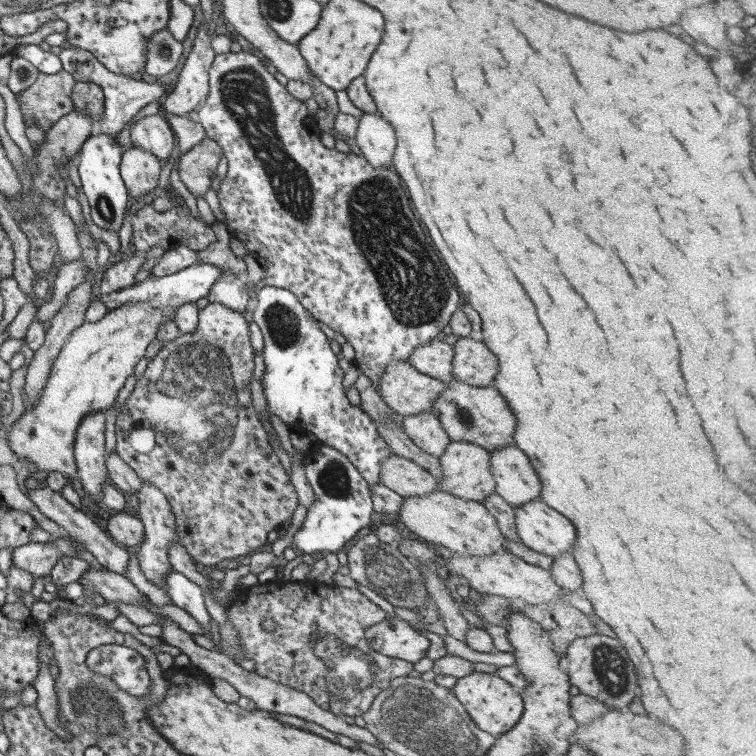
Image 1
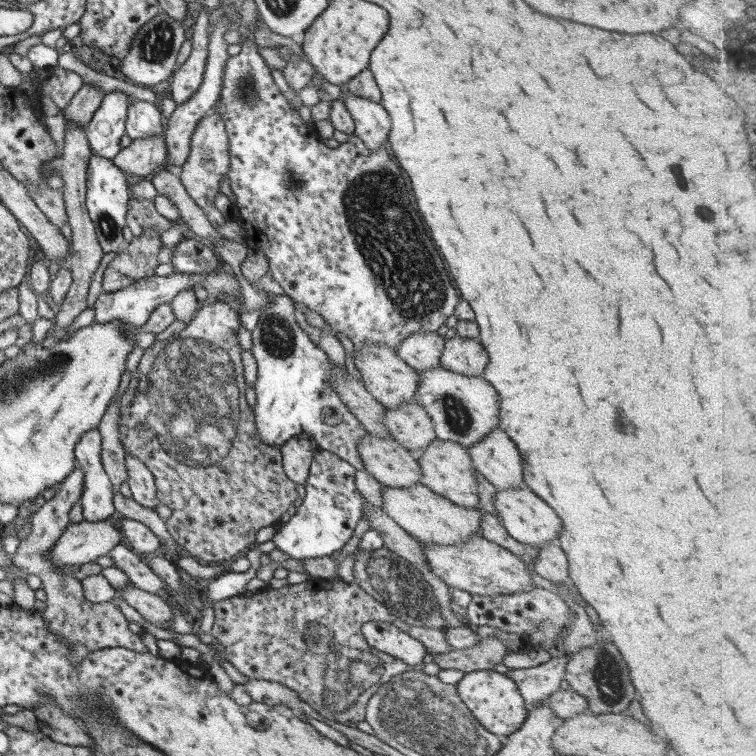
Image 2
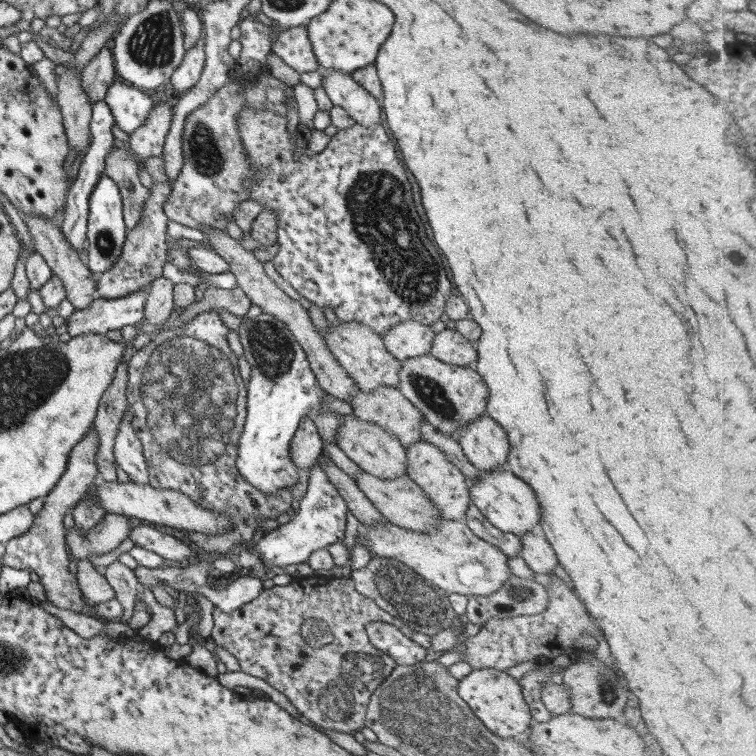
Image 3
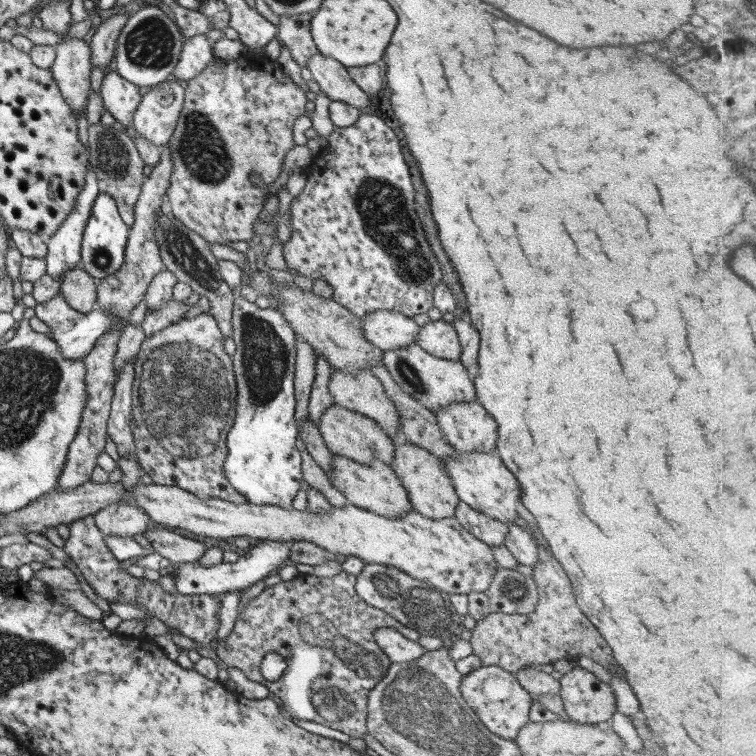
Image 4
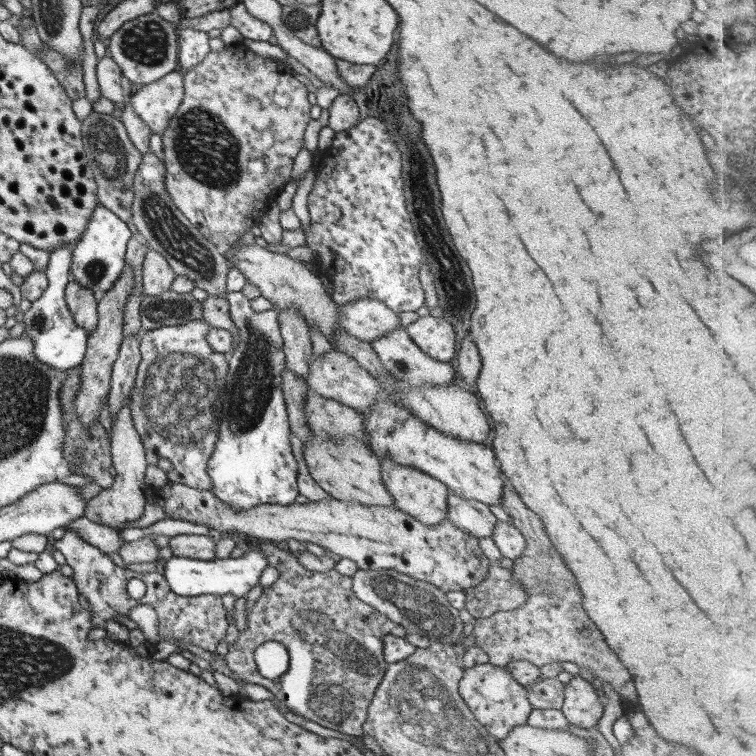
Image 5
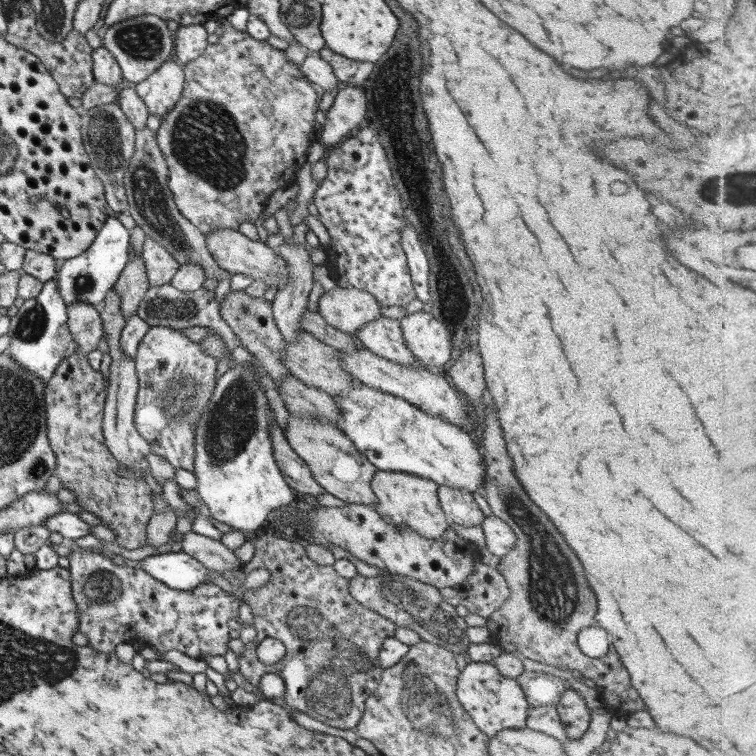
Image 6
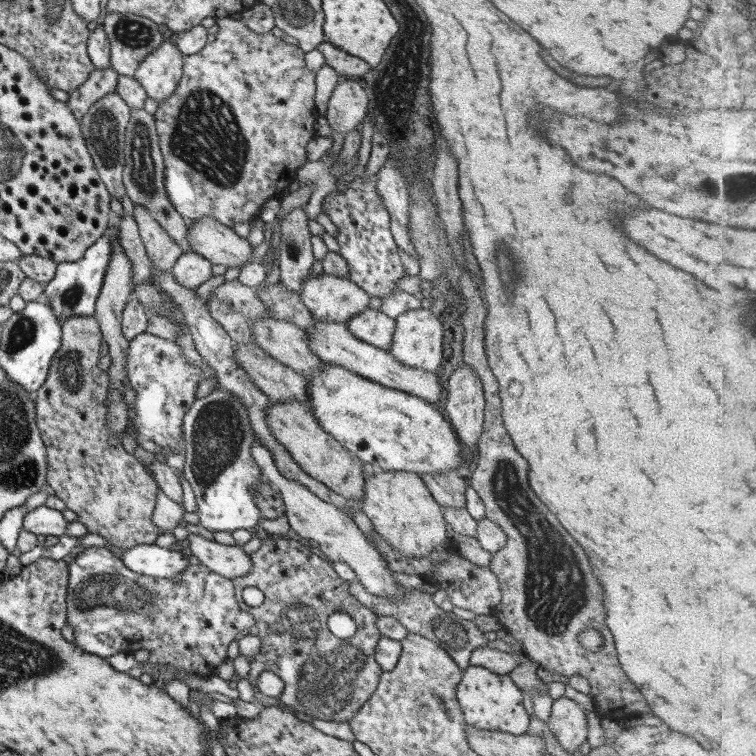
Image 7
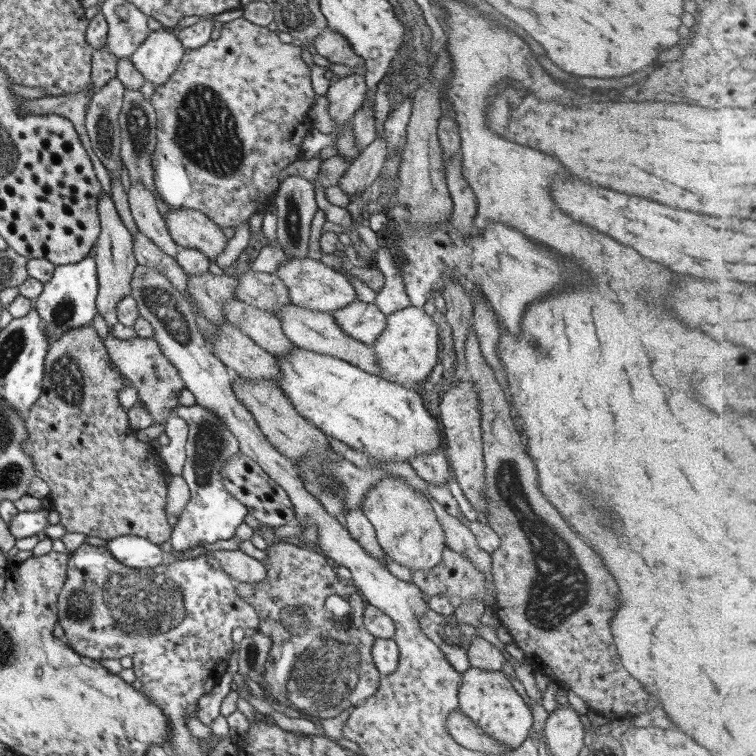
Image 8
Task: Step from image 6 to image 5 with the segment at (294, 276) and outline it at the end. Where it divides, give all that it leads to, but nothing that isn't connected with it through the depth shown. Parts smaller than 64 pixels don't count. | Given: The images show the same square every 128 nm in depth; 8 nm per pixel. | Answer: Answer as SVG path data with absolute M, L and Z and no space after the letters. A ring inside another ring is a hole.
M281 308L277 311L277 324L281 334L281 349L285 365L301 381L307 380L307 367L311 355L311 341L307 332L305 318L294 308Z

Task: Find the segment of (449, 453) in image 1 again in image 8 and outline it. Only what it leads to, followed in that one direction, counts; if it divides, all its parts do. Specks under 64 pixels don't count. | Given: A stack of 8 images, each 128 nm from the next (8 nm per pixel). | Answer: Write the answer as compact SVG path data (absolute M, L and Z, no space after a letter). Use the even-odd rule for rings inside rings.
M381 478L365 492L359 508L374 529L376 542L391 561L407 567L411 572L434 568L444 550L444 532L425 495L403 479Z

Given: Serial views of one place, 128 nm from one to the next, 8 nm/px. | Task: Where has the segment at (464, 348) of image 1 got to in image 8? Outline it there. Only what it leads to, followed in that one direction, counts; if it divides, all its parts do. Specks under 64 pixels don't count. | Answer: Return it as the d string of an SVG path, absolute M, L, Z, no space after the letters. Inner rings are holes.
M413 306L395 310L384 318L383 331L370 344L377 360L377 368L381 370L379 377L403 387L423 382L437 362L438 328L435 320L427 316L421 307Z

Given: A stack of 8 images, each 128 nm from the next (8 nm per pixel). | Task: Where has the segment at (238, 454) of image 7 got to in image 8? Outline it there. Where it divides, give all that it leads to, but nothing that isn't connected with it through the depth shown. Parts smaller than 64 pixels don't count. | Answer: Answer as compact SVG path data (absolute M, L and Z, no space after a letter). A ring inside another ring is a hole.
M177 405L173 407L173 415L181 417L187 423L188 435L184 443L186 457L181 478L190 490L190 497L177 516L177 523L173 526L166 546L169 550L185 552L194 550L194 547L203 547L204 544L213 544L216 540L230 539L234 536L237 526L242 524L244 515L249 512L243 504L229 496L219 478L223 461L239 451L237 438L211 410L203 406Z

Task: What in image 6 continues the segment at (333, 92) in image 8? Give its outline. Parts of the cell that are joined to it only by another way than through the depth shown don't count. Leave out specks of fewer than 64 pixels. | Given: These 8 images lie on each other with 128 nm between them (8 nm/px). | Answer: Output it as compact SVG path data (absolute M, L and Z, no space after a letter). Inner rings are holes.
M340 85L336 94L322 125L320 140L326 151L355 126L364 123L366 107L363 91L355 85Z

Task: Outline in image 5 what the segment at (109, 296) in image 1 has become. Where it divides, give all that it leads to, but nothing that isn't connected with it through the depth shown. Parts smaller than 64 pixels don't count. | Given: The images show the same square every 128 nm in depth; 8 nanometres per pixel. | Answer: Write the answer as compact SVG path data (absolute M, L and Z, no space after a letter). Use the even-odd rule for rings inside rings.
M65 244L55 248L53 252L48 253L45 276L47 278L47 287L41 293L37 300L31 301L27 310L18 314L17 322L23 324L23 333L29 336L33 342L33 356L47 364L53 370L65 370L71 367L77 367L83 360L86 349L87 332L73 323L70 312L64 302L64 288L71 280L69 274L69 265L71 265L71 251L73 244Z

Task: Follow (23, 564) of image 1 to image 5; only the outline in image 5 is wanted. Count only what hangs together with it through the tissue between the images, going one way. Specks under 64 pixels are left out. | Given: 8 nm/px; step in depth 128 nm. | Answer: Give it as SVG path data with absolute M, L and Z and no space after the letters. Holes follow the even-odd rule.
M129 396L123 399L123 405L115 413L115 417L110 420L110 459L111 471L113 473L113 484L105 490L99 491L96 496L87 501L83 507L84 518L96 522L103 526L111 527L115 530L124 530L125 522L136 521L143 513L145 496L141 492L145 484L143 483L143 473L146 466L145 455L141 439L137 435L135 427L131 424L131 411L127 407Z

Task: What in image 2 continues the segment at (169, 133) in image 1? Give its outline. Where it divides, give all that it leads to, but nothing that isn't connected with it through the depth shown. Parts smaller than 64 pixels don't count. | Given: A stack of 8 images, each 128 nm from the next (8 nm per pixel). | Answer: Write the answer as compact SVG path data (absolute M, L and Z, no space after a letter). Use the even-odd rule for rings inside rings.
M137 98L130 100L124 126L125 134L130 139L149 137L155 133L164 134L164 119L157 106Z

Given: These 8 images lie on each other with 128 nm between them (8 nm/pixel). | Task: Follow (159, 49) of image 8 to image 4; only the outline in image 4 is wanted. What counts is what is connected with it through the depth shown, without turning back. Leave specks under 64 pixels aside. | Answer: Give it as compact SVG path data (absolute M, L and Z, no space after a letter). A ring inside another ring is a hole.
M171 77L142 91L130 121L131 129L161 148L173 132L183 102L184 85Z

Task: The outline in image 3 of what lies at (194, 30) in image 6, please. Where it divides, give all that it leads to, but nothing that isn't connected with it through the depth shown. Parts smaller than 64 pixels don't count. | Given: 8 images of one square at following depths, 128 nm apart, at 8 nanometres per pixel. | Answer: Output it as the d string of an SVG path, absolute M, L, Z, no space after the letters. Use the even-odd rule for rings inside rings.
M199 38L183 54L181 63L171 74L167 90L179 95L191 88L201 75L204 66L204 43Z

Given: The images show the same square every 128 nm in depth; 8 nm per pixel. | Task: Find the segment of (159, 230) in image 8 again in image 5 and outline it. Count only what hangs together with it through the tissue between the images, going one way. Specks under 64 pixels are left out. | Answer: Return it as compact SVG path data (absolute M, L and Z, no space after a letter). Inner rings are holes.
M153 249L145 253L141 269L141 286L147 296L155 296L169 292L175 278L173 269L165 259Z

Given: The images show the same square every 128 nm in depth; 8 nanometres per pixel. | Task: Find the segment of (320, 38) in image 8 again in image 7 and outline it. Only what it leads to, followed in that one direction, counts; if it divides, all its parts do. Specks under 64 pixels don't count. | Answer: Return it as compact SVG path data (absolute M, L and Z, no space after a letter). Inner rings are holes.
M327 40L319 44L316 50L323 56L324 63L337 72L340 79L358 79L369 71L368 65L363 60L350 56Z

